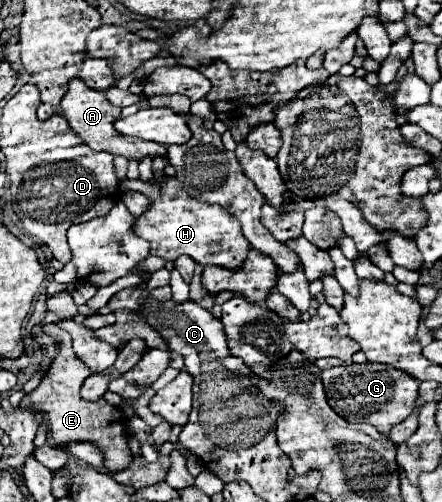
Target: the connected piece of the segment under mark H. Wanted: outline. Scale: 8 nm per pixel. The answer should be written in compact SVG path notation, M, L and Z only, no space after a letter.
M165 177L161 181L161 191L163 191L161 197L151 203L151 209L145 211L137 219L137 225L135 225L135 233L151 243L151 255L157 255L165 261L175 261L179 255L189 255L191 259L195 259L201 265L219 265L225 269L239 269L245 263L245 259L251 251L251 245L243 237L239 221L233 215L223 211L223 207L219 207L219 205L203 203L203 199L191 197L175 177Z

